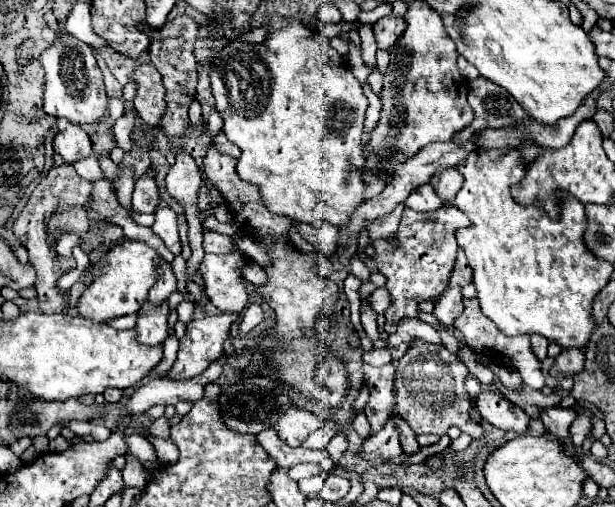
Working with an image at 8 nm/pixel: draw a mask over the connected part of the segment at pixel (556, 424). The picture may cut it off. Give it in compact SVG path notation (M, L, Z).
M569 408L543 410L543 418L541 420L545 424L545 430L555 434L559 438L559 442L563 446L567 446L567 454L575 454L575 448L573 448L571 438L569 438L569 426L575 420L575 410L569 410Z

